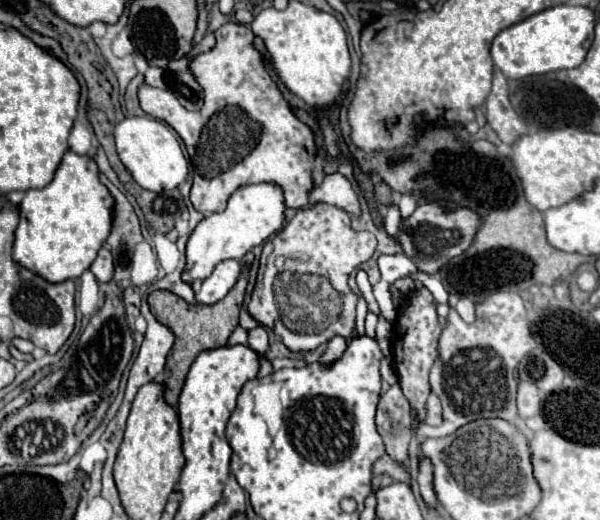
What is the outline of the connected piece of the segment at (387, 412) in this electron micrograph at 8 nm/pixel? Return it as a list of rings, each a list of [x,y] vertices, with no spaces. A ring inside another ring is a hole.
[[[389,389],[381,395],[379,407],[377,407],[377,431],[383,437],[387,455],[403,467],[407,473],[411,473],[409,467],[409,455],[407,447],[413,435],[411,427],[411,407],[407,399],[403,397],[401,389]]]

